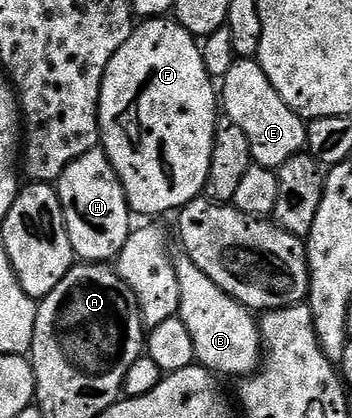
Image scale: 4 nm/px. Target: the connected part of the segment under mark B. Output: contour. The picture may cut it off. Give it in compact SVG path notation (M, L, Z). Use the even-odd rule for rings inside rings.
M184 255L173 257L175 275L179 279L179 299L181 300L180 318L191 331L191 343L195 343L196 364L206 368L214 375L226 373L229 377L244 379L256 373L263 356L259 321L250 310L240 305L233 297L227 296L222 289L191 259Z

